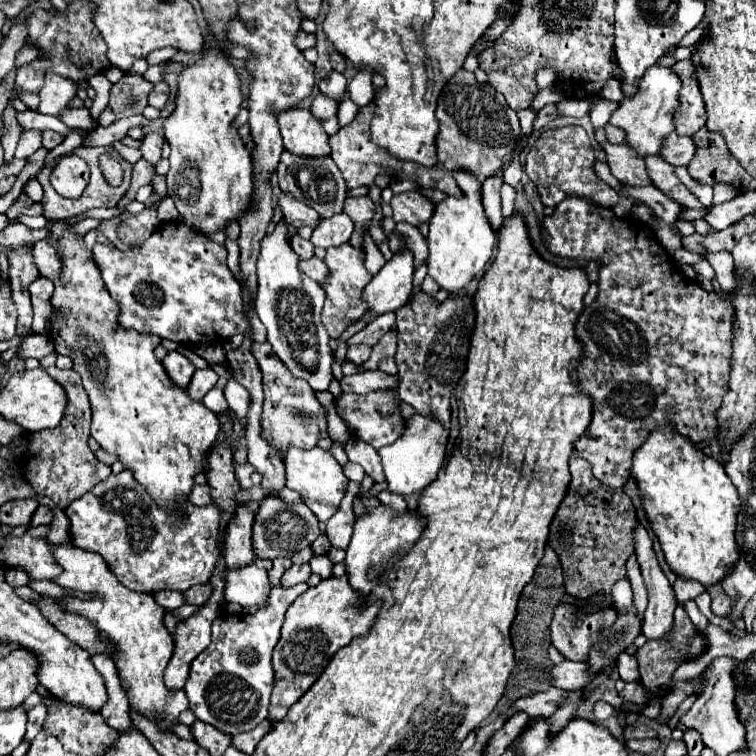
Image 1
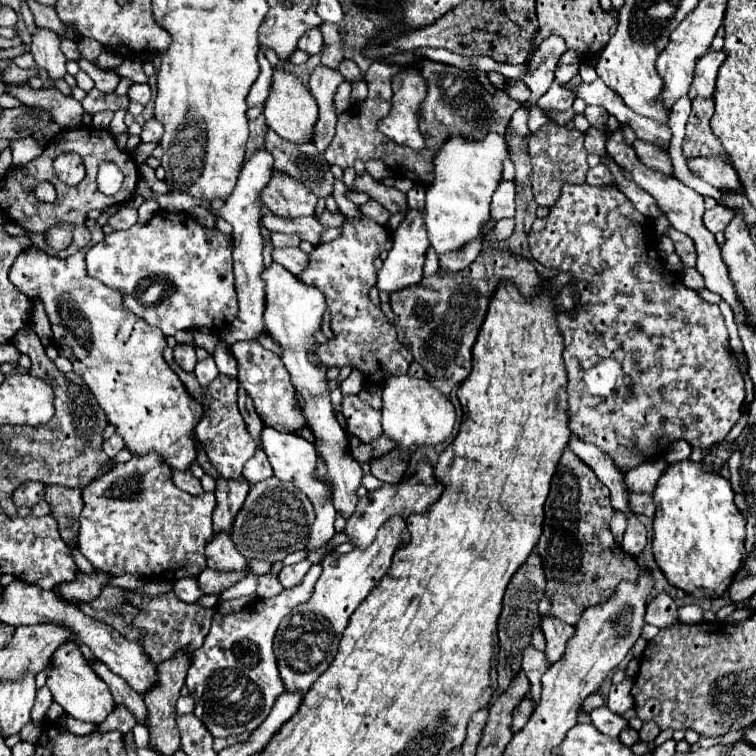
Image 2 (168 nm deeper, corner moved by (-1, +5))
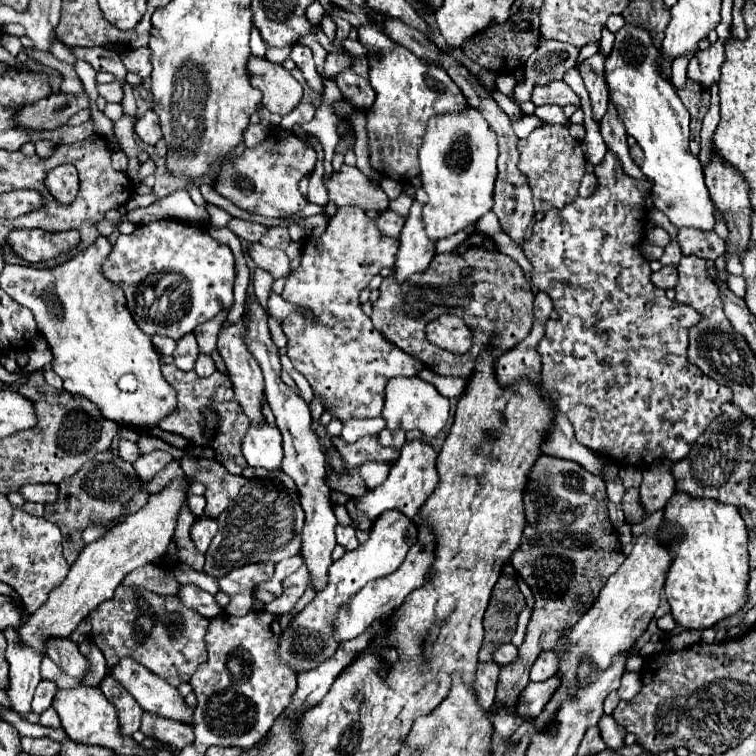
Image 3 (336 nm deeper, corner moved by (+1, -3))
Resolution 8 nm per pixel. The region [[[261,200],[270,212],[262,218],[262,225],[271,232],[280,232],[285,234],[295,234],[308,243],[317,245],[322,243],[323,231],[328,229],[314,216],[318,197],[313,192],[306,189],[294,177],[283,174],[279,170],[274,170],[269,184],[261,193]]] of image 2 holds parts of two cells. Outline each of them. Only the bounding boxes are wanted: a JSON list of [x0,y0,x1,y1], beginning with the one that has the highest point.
[[261,170,318,219],[262,212,328,243]]

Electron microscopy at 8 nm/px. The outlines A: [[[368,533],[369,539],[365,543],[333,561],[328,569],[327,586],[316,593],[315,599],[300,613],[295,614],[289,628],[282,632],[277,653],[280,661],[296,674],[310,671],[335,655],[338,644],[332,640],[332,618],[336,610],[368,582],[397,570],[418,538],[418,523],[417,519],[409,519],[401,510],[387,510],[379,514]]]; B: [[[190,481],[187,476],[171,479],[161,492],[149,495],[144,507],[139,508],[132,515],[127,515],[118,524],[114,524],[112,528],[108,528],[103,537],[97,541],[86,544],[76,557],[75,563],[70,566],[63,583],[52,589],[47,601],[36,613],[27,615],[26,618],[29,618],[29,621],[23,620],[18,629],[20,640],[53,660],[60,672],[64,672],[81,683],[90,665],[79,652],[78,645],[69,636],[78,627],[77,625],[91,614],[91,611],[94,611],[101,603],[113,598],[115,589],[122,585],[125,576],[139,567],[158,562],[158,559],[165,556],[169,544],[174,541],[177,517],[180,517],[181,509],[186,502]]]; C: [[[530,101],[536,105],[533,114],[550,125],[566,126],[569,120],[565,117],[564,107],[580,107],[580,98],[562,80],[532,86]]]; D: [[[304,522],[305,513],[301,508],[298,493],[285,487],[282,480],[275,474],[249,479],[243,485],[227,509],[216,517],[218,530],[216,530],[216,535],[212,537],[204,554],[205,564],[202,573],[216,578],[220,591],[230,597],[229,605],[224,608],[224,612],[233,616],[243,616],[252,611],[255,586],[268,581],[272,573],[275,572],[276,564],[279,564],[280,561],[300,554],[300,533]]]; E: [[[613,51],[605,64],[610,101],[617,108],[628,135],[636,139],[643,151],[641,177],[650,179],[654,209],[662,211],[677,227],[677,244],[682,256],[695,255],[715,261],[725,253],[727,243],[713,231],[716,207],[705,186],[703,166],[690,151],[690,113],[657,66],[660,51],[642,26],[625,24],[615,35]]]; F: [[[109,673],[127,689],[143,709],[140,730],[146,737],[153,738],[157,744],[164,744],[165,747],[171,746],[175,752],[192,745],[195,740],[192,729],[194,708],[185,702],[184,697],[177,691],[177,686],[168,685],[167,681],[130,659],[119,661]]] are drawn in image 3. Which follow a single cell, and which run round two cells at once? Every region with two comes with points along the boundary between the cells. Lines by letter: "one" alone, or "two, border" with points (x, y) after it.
A: one
B: two, border (68, 637), (51, 636), (43, 644), (44, 653)
C: two, border (536, 106), (541, 104), (557, 104), (563, 108)
D: two, border (276, 563), (273, 560), (264, 560), (242, 564), (232, 568), (217, 579)
E: two, border (678, 230), (681, 227), (694, 227), (703, 231), (712, 231)
F: two, border (144, 712), (148, 711), (191, 726)

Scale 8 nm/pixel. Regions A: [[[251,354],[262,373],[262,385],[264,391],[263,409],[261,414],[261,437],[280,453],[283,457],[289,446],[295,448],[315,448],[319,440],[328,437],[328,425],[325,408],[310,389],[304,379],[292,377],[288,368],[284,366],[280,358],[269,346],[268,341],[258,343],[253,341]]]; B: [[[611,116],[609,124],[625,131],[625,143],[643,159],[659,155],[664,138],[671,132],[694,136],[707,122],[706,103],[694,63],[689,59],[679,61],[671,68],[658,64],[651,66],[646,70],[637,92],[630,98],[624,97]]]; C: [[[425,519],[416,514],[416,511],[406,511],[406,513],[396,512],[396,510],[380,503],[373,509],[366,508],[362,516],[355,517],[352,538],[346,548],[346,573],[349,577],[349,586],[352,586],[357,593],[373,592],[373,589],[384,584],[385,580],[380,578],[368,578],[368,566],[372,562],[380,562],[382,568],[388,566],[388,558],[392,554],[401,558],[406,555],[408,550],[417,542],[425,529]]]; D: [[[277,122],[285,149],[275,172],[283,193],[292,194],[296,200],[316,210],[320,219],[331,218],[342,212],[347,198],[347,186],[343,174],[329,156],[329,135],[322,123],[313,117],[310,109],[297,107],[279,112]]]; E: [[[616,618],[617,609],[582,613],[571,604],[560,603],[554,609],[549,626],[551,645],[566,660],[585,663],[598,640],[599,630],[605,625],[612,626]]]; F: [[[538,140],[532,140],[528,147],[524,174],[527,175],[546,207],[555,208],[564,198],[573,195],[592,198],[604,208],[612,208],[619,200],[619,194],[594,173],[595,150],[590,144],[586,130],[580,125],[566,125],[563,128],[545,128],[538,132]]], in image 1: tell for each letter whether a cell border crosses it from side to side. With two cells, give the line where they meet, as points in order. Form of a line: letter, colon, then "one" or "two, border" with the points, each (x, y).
A: one
B: two, border (671, 68), (680, 81), (679, 102), (673, 117), (675, 130)
C: one
D: two, border (284, 149), (297, 155), (328, 155)
E: one
F: one

